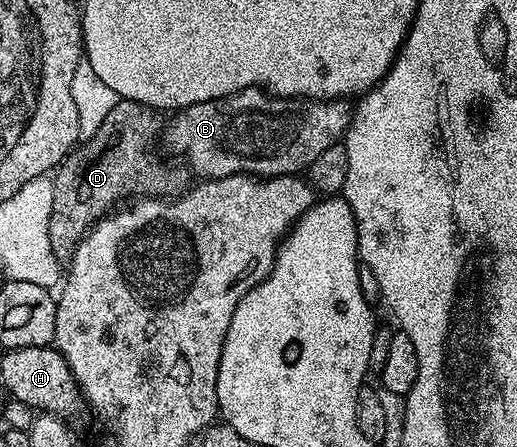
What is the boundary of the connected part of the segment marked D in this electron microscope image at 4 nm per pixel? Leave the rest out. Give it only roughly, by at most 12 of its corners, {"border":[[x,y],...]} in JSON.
{"border":[[118,99],[52,173],[51,250],[68,262],[120,196],[191,184],[160,164],[162,113]]}

